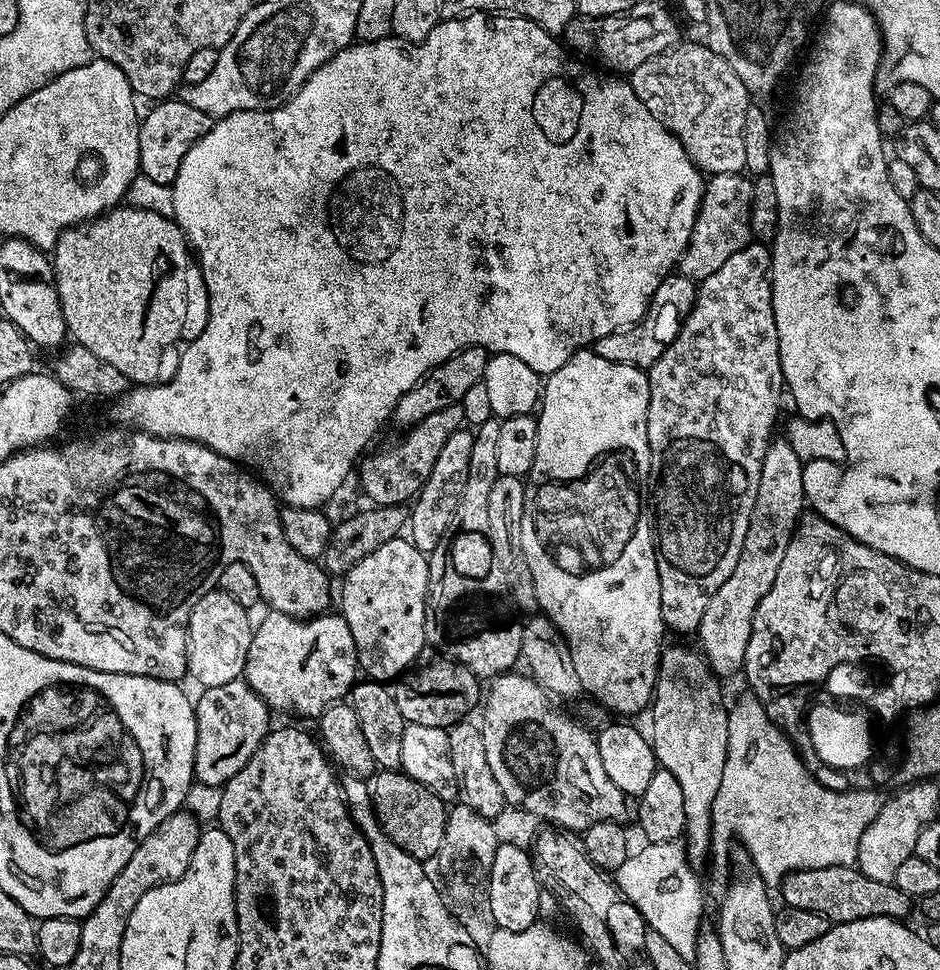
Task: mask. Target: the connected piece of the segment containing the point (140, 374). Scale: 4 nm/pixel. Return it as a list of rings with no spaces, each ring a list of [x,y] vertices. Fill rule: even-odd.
[[[117,206],[86,224],[77,224],[74,228],[64,229],[50,259],[52,271],[56,274],[56,289],[64,321],[68,327],[68,336],[75,343],[86,346],[86,350],[90,350],[90,354],[98,354],[98,358],[110,362],[110,366],[116,367],[117,370],[122,370],[122,374],[126,374],[126,378],[133,385],[143,386],[157,383],[161,379],[160,359],[163,358],[164,351],[168,346],[179,338],[180,331],[184,328],[184,319],[188,316],[188,256],[190,257],[189,242],[185,238],[183,230],[176,224],[175,219],[162,214],[154,214],[152,210]]]

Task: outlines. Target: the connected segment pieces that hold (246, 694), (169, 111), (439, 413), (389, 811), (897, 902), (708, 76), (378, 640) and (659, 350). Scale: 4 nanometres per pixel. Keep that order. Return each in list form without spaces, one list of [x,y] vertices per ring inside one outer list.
[[[242,678],[234,682],[226,682],[226,686],[203,689],[199,694],[201,696],[195,697],[194,700],[196,745],[194,746],[194,770],[192,775],[195,783],[220,788],[230,778],[234,778],[234,774],[238,774],[238,770],[242,770],[242,766],[246,766],[246,762],[250,762],[254,750],[258,750],[258,746],[268,735],[270,731],[270,723],[268,724],[270,709],[264,703],[262,697]]]
[[[169,98],[153,103],[147,113],[143,113],[140,122],[140,172],[146,178],[154,178],[154,182],[171,185],[178,170],[183,168],[186,154],[192,151],[194,142],[208,133],[212,127],[213,117],[202,114],[202,110],[194,110],[179,98]]]
[[[458,403],[454,406],[445,406],[442,410],[434,410],[427,418],[422,418],[413,428],[407,429],[404,436],[393,448],[385,452],[376,452],[365,455],[358,464],[358,476],[360,472],[360,488],[369,496],[373,505],[394,507],[407,505],[415,500],[422,490],[426,478],[430,478],[430,470],[434,470],[434,462],[438,459],[438,453],[442,446],[454,434],[454,430],[465,427],[462,406]]]
[[[403,770],[377,771],[368,780],[368,793],[376,811],[380,828],[395,844],[415,860],[428,862],[444,848],[444,831],[449,809],[426,786],[414,782]]]
[[[822,866],[814,870],[800,868],[790,872],[778,885],[783,903],[789,908],[798,910],[814,910],[814,914],[822,914],[832,924],[845,924],[862,918],[890,918],[903,921],[904,915],[914,908],[913,897],[902,894],[895,884],[874,882],[874,878],[866,878],[855,866]]]
[[[678,42],[673,48],[667,48],[662,54],[654,58],[646,58],[642,66],[638,66],[630,74],[630,83],[634,94],[638,94],[640,101],[672,131],[682,142],[682,146],[688,152],[688,157],[694,161],[701,173],[717,176],[718,174],[743,173],[745,171],[745,129],[746,110],[750,105],[750,93],[748,87],[734,74],[734,66],[726,62],[707,43],[684,44]]]
[[[397,538],[362,558],[344,573],[342,581],[344,585],[338,588],[338,612],[344,617],[346,626],[350,626],[350,634],[354,634],[359,671],[369,681],[392,682],[403,677],[404,673],[420,659],[426,648],[424,623],[428,605],[428,556],[419,552],[411,540]]]
[[[673,274],[662,278],[662,282],[658,282],[658,290],[654,290],[654,298],[650,298],[644,317],[628,328],[621,328],[614,334],[606,334],[606,338],[598,338],[594,350],[606,362],[618,362],[622,366],[645,370],[652,368],[654,362],[658,362],[658,358],[666,354],[670,342],[678,338],[678,330],[682,330],[696,301],[697,287],[697,281],[691,280],[689,276]]]

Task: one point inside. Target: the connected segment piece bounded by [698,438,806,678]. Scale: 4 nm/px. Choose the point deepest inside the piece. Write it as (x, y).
(724, 632)

